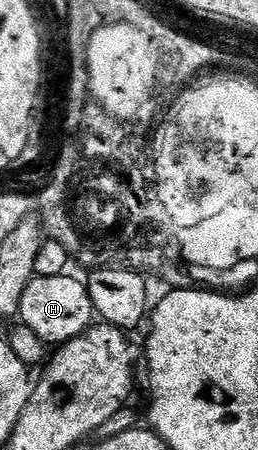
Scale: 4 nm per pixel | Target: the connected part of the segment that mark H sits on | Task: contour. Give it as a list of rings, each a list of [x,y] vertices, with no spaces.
[[[35,276],[29,287],[25,287],[25,295],[21,295],[18,320],[51,347],[58,347],[64,341],[72,341],[74,337],[90,329],[97,317],[86,284],[71,276]]]

